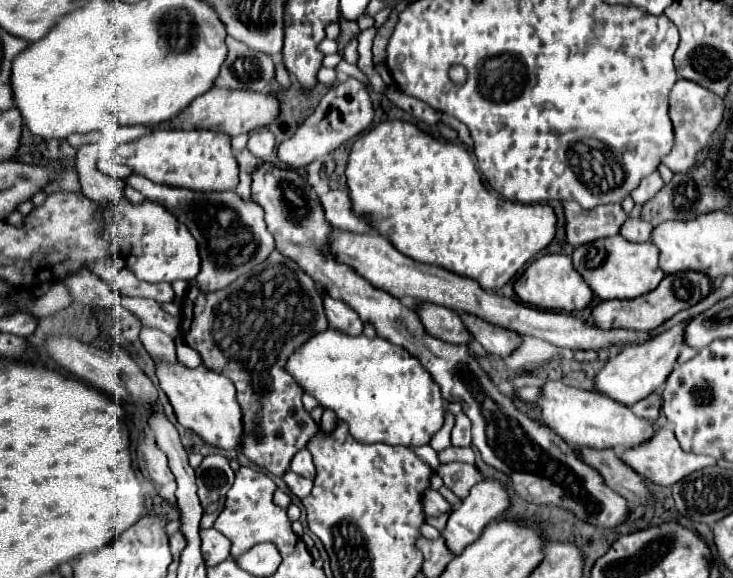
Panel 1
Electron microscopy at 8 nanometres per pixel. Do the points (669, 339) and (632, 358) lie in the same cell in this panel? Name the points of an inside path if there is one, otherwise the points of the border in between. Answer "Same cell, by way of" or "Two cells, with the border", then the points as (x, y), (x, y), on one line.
Same cell, by way of (641, 362)

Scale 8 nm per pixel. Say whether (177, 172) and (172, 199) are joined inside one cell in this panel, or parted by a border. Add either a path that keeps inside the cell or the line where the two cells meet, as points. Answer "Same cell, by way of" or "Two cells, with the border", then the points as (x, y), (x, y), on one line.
Two cells, with the border (133, 173), (149, 178), (152, 182), (157, 182), (159, 185), (171, 186), (171, 189), (186, 189), (195, 193), (235, 191)

